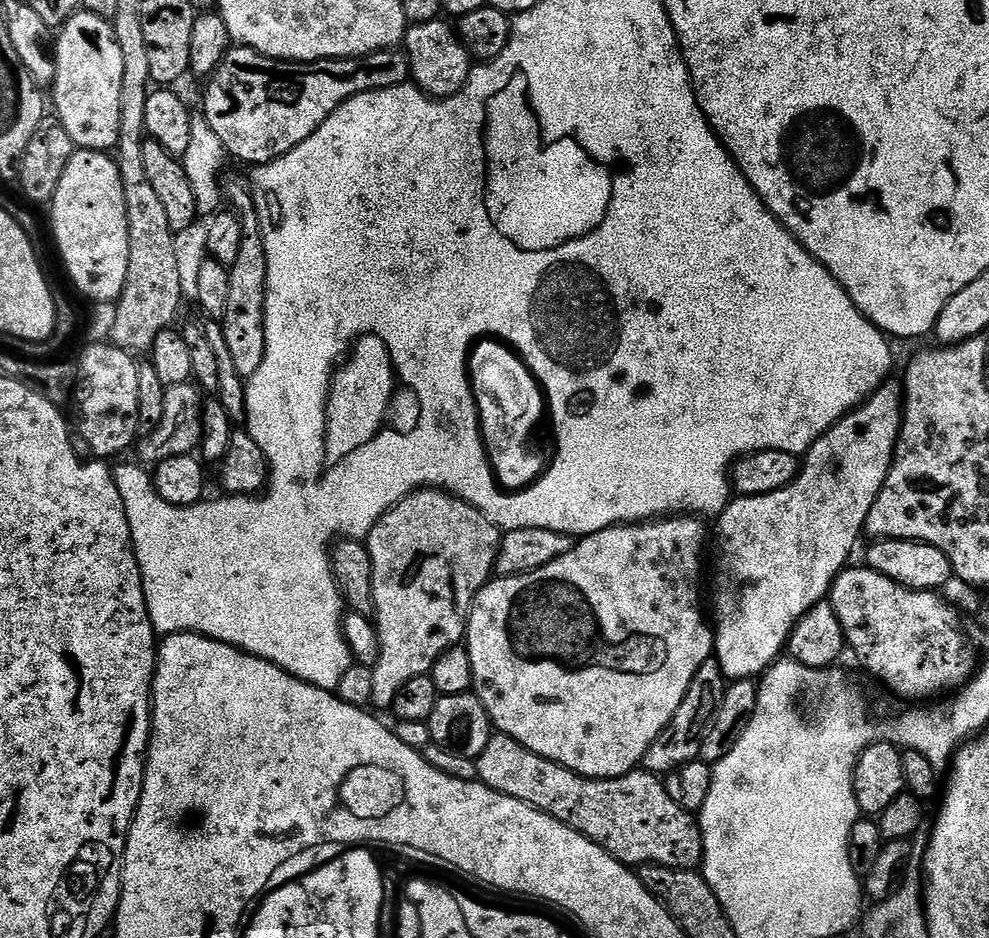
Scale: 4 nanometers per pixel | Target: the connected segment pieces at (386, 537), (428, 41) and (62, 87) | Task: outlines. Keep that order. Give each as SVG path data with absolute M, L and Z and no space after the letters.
M422 488L418 492L412 492L404 500L401 500L395 508L387 512L374 526L374 530L366 537L366 547L372 559L372 575L374 583L370 589L371 607L376 607L376 640L380 643L380 653L376 656L376 665L372 668L372 700L378 707L387 709L392 699L410 682L410 678L427 676L432 667L441 656L451 653L452 648L461 639L465 639L468 631L468 618L472 614L472 606L476 602L476 595L485 588L493 579L496 572L496 559L500 553L502 539L501 529L496 527L495 522L485 512L480 512L473 504L467 504L458 496L438 488Z
M447 19L413 24L404 33L403 51L408 57L411 83L433 100L442 101L458 94L466 86L474 61L466 46L460 41L457 29Z
M81 10L60 25L58 35L56 52L54 48L56 73L50 86L50 104L56 107L54 115L66 126L66 134L70 134L77 149L90 152L115 149L122 122L122 50L118 50L111 23Z

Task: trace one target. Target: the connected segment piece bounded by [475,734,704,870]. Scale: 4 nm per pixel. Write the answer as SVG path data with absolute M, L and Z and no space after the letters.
M503 734L493 735L492 740L486 746L486 750L478 757L476 761L476 775L479 783L484 784L488 788L493 788L495 792L506 794L510 798L518 798L522 802L526 802L532 808L538 809L539 812L545 812L548 816L552 816L558 822L562 822L566 826L570 826L575 832L581 832L586 838L590 838L598 846L611 854L615 860L619 860L625 866L639 866L642 864L657 864L658 866L666 866L667 868L690 868L693 870L701 867L704 859L704 843L700 837L700 825L697 817L689 812L675 795L668 793L668 788L663 784L661 777L657 773L647 770L633 770L627 772L625 776L616 776L613 780L595 780L589 776L579 776L576 772L571 772L570 769L562 767L560 764L550 762L546 758L542 758L538 754L534 754L530 750L526 750L526 746L522 746L514 738Z

